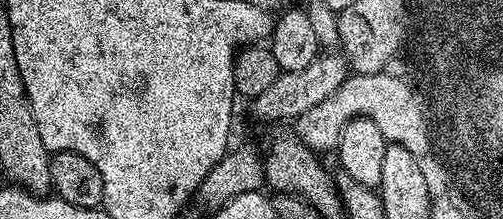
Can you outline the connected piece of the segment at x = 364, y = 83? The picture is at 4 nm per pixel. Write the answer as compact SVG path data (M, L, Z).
M353 73L331 93L325 101L308 109L309 115L333 115L333 143L337 147L345 126L353 119L370 119L379 125L386 144L403 145L403 149L425 150L425 121L421 116L421 104L410 94L409 88L396 80L381 78L375 73Z

